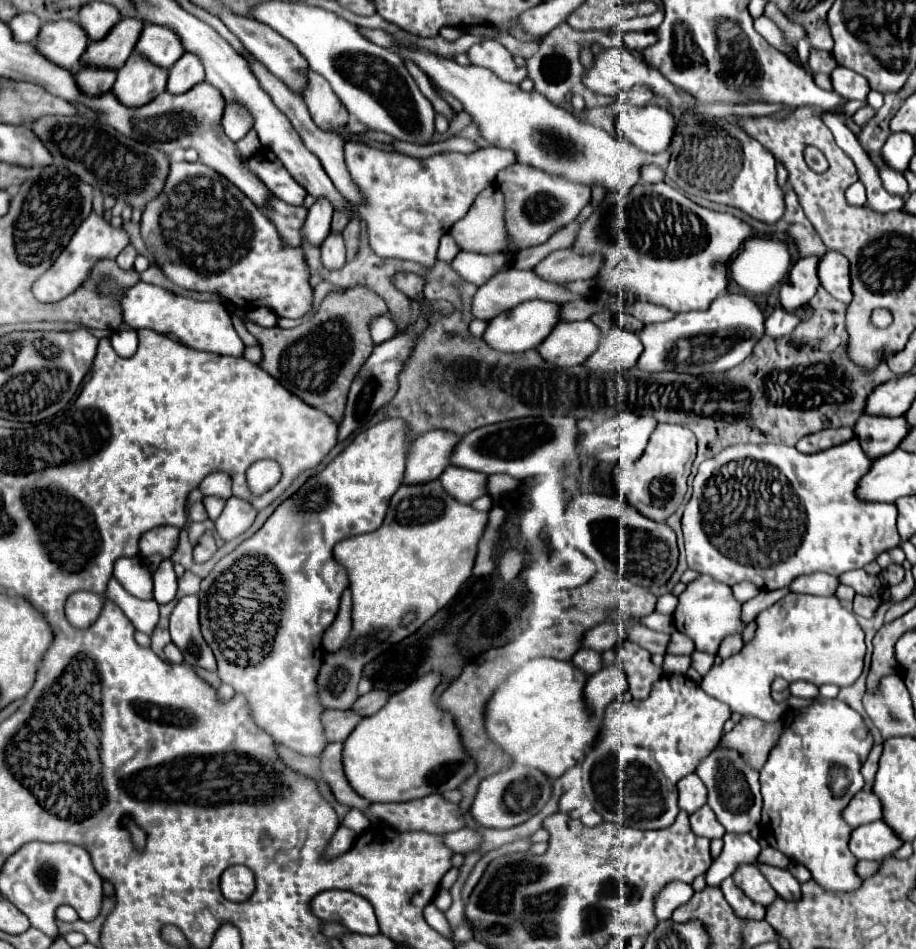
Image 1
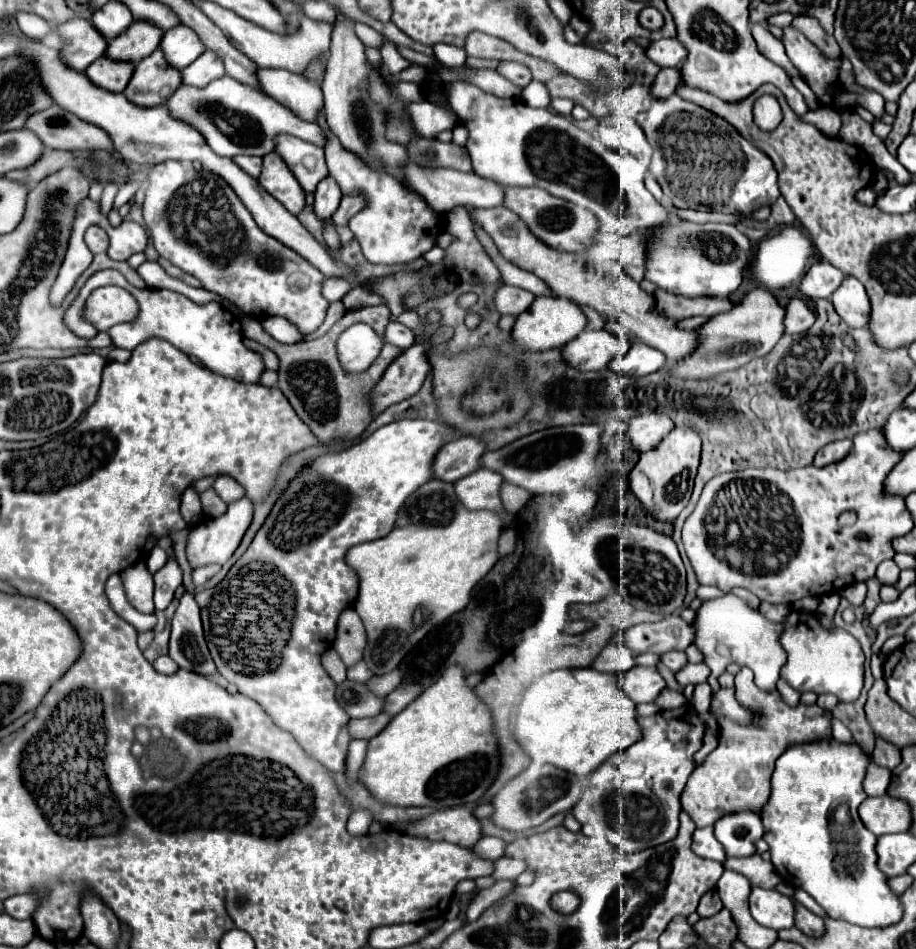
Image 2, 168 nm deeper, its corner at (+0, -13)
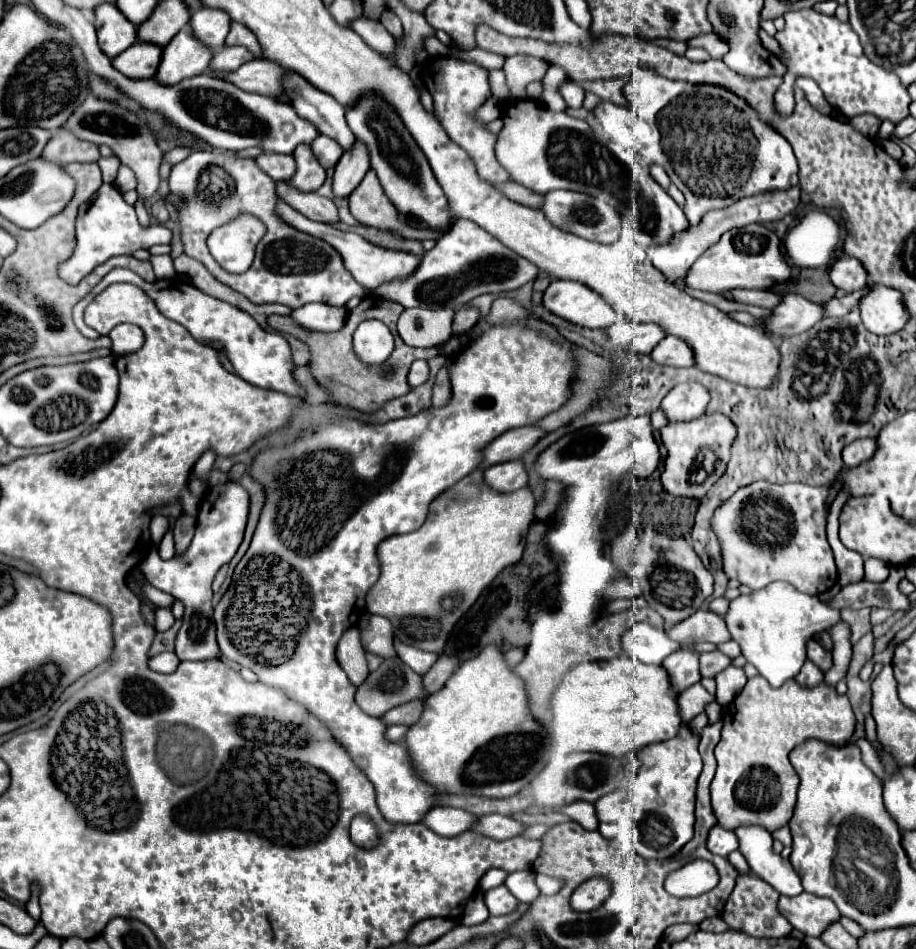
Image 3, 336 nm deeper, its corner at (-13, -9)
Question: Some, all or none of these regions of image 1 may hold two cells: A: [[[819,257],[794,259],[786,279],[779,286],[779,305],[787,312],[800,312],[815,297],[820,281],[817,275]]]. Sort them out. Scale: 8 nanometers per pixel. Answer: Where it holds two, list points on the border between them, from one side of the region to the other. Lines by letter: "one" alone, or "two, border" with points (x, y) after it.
A: one

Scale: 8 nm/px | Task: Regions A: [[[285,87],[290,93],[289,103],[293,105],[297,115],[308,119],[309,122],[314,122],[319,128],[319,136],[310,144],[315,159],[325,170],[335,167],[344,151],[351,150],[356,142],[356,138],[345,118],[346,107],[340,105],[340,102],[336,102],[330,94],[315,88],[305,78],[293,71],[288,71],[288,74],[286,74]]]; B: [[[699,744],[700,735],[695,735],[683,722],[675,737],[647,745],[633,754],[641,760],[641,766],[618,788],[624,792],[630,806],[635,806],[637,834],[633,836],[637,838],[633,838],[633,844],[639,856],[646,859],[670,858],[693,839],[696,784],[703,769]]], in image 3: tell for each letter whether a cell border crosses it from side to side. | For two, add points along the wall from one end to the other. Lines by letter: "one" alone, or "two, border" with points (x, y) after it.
A: two, border (320, 133), (322, 132), (332, 137), (344, 150)
B: one

